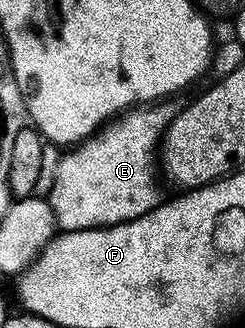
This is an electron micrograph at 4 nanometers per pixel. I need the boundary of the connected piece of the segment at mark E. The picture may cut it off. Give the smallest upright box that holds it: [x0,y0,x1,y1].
[47,103,173,232]

